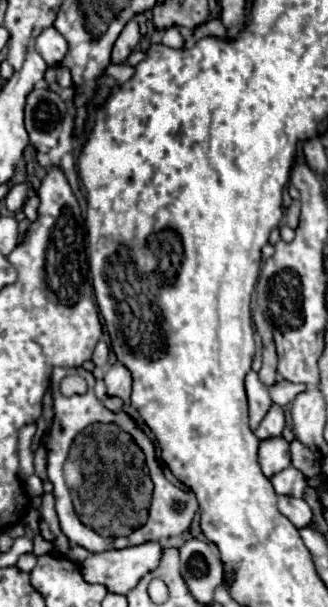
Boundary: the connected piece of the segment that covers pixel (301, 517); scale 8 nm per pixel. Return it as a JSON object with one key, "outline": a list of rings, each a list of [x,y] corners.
{"outline":[[[278,496],[278,510],[296,526],[304,528],[312,520],[312,510],[306,504],[304,498],[294,498],[294,496]]]}

